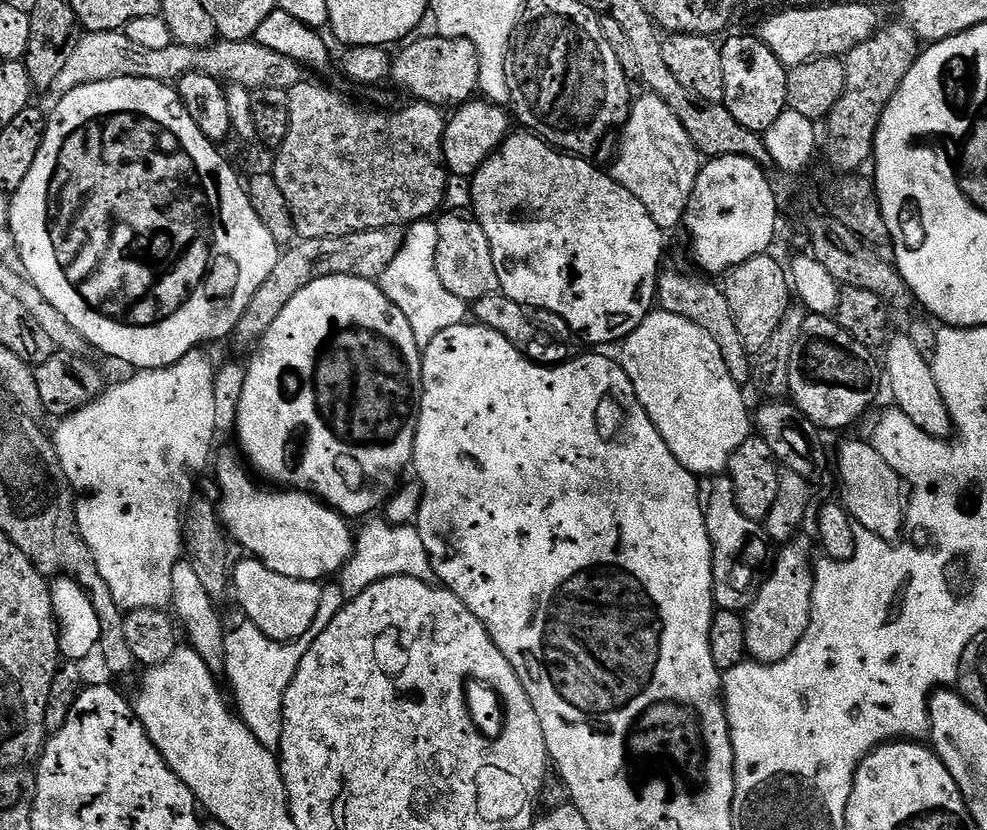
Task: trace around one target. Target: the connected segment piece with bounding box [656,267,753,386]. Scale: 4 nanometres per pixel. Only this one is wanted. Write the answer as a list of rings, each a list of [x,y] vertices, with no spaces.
[[[665,267],[656,278],[656,300],[663,311],[678,314],[678,318],[686,318],[686,322],[694,322],[694,326],[702,326],[718,350],[722,350],[722,358],[726,362],[726,370],[730,370],[730,378],[741,386],[752,380],[753,361],[742,342],[742,334],[738,334],[738,326],[734,326],[734,314],[730,314],[730,302],[724,297],[724,289],[715,279],[704,274],[687,276],[680,268]]]

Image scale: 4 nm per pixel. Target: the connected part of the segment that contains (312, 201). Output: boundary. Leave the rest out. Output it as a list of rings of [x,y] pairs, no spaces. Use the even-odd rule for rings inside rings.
[[[308,83],[287,91],[289,129],[275,153],[276,165],[270,168],[286,198],[286,206],[290,206],[297,237],[309,240],[379,228],[403,229],[417,220],[435,217],[441,211],[440,203],[450,181],[444,166],[445,113],[435,104],[423,102],[408,102],[405,108],[393,112],[371,112],[332,88]]]

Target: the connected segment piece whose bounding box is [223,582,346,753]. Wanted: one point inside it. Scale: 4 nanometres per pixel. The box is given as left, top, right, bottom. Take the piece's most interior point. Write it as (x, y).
(259, 669)

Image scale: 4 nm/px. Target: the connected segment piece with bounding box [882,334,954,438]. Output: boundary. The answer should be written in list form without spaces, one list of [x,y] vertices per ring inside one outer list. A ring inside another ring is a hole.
[[[896,334],[889,339],[882,355],[882,372],[886,377],[886,388],[892,391],[895,407],[900,409],[918,430],[937,438],[948,438],[953,435],[952,419],[946,410],[946,402],[942,398],[942,390],[938,390],[938,382],[934,382],[934,370],[929,357],[922,355],[910,342],[906,334]]]

